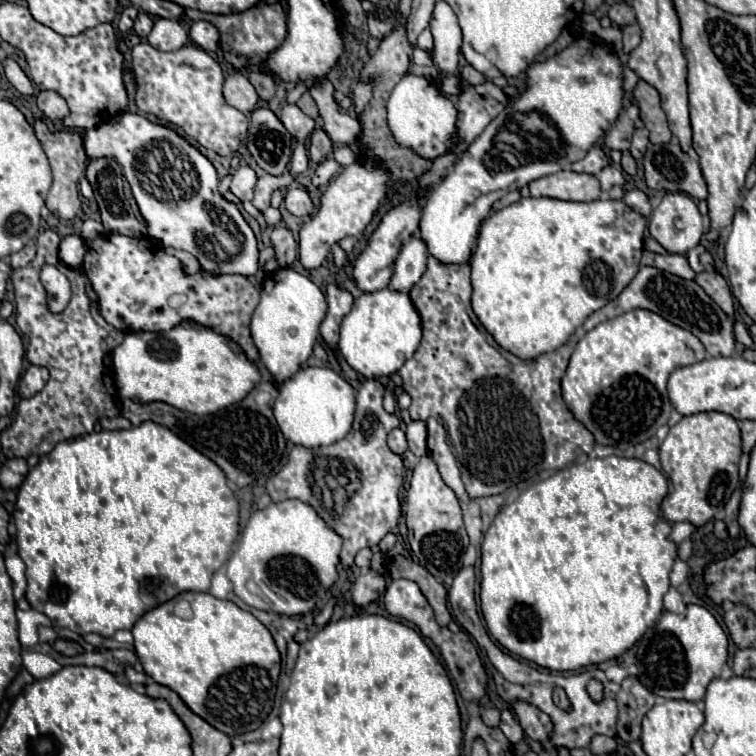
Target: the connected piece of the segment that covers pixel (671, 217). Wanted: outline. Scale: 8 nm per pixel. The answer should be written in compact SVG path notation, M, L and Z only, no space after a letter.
M668 193L648 221L650 235L668 251L684 255L700 243L702 215L688 195Z

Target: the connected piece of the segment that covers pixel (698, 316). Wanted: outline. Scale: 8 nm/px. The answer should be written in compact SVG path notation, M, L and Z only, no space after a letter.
M640 267L638 275L632 279L632 283L606 307L592 313L584 321L582 327L586 331L590 331L598 323L614 319L614 317L628 313L632 309L648 309L648 311L664 317L666 321L690 331L692 335L696 335L702 341L708 355L730 357L734 353L734 325L730 323L728 315L710 299L710 295L706 295L706 291L696 281L686 281L686 279L676 277L672 273L660 271L656 267Z

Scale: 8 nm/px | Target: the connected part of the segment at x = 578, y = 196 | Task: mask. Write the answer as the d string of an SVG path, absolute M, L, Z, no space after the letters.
M558 171L532 181L528 187L532 197L554 197L562 201L594 201L600 197L600 183L590 173Z

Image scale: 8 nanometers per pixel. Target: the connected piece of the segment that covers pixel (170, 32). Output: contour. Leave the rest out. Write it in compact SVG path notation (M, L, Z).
M158 19L148 35L148 43L160 51L178 51L186 41L188 33L176 19Z

